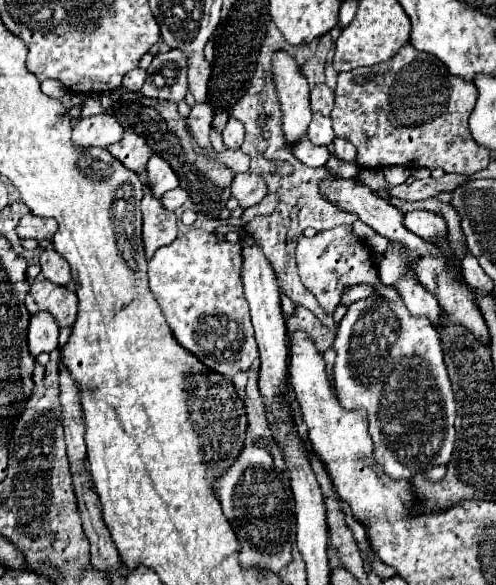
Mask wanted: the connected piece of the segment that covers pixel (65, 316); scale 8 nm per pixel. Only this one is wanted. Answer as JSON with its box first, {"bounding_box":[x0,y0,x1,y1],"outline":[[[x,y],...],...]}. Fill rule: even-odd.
{"bounding_box":[25,280,79,326],"outline":[[[49,280],[33,282],[31,290],[25,296],[25,306],[31,314],[47,310],[49,314],[53,314],[59,326],[71,326],[75,322],[77,304],[79,302],[75,292],[69,292],[65,286],[53,284]]]}

